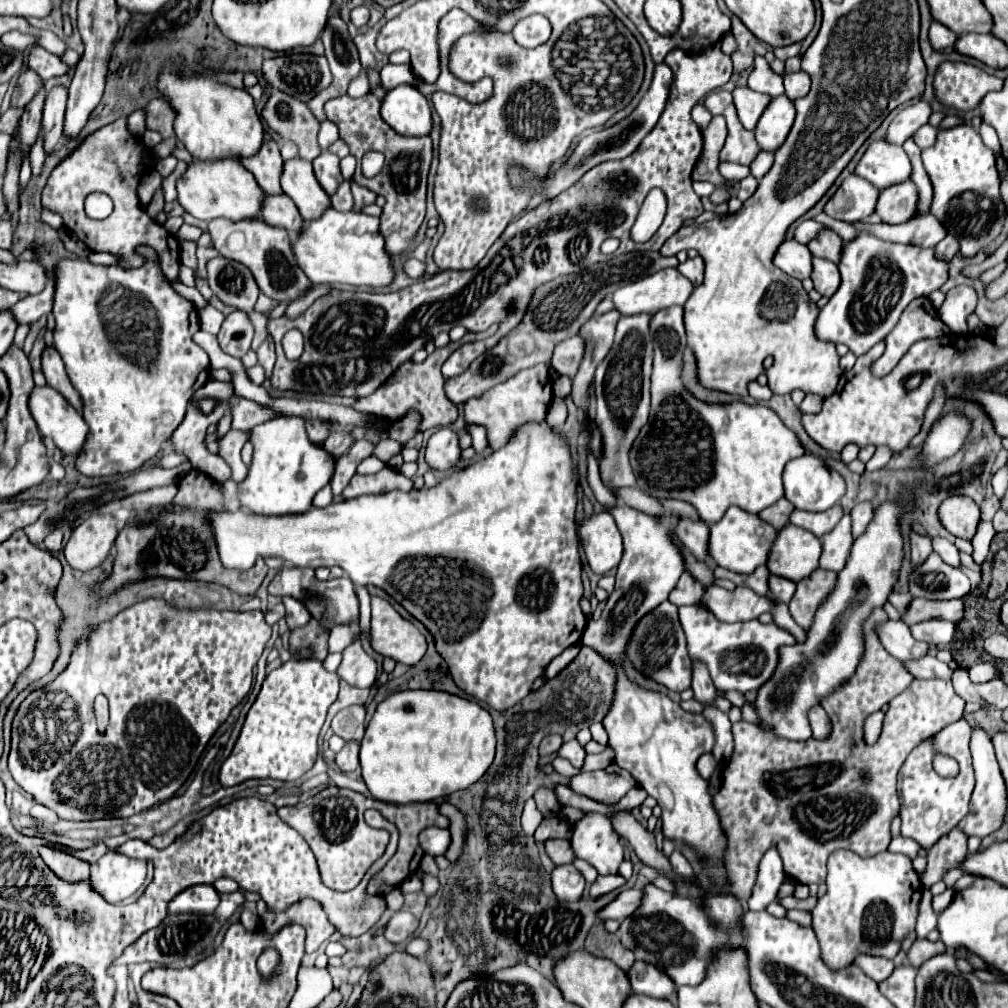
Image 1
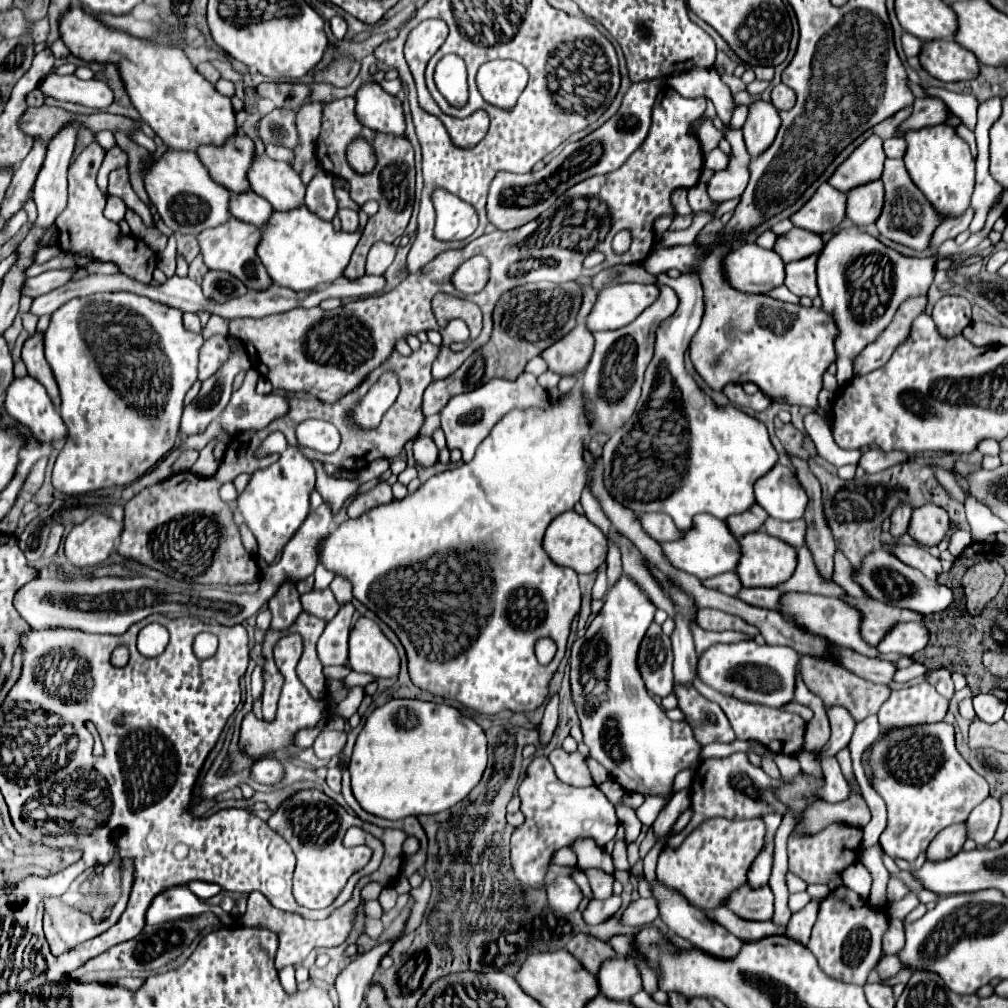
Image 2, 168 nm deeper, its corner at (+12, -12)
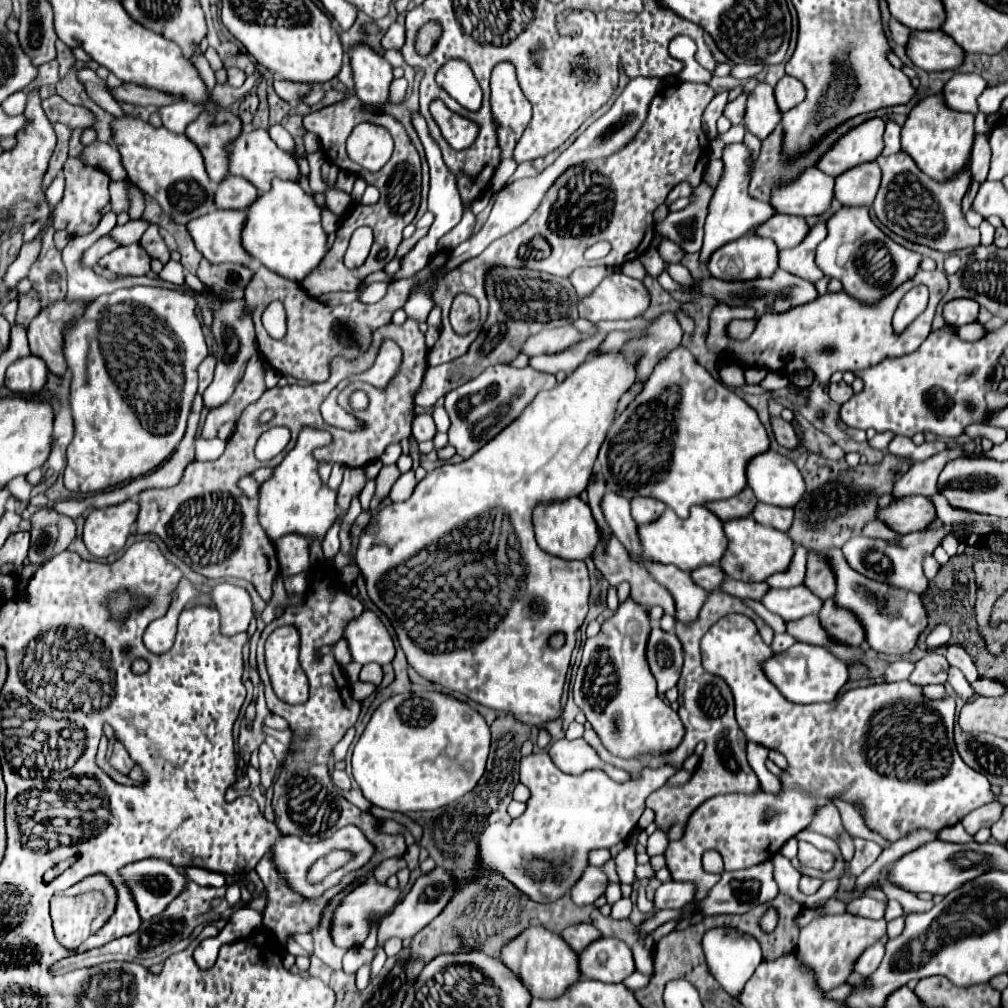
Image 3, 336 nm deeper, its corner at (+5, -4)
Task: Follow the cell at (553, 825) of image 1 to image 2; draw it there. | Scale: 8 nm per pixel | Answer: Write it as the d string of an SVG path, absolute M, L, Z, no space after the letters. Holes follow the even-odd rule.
M563 847L554 853L552 863L565 869L574 868L577 866L577 857L569 847Z

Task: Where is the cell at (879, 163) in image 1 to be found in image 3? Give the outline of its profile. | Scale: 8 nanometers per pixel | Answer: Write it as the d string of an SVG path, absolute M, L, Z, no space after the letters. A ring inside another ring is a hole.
M871 118L851 128L817 160L815 166L829 176L839 176L857 164L877 160L883 150L883 130L885 122L881 118Z

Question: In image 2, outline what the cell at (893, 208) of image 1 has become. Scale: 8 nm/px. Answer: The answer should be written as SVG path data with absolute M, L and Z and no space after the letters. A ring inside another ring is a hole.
M874 180L848 192L846 216L856 226L874 224L882 214L882 204L884 204L884 184L882 180Z

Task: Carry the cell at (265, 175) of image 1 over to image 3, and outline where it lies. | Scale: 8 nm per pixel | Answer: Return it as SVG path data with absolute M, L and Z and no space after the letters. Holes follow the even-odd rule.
M229 110L201 112L187 128L185 136L199 148L205 160L205 170L213 184L219 184L227 176L227 142L239 136L241 120Z

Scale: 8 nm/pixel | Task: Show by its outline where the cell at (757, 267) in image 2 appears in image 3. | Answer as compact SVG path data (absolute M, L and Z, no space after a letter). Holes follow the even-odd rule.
M751 234L723 244L707 262L711 276L721 280L753 280L757 276L771 276L777 266L777 246L773 240Z

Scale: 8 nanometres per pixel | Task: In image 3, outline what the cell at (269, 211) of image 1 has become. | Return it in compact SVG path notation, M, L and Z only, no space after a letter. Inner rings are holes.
M229 174L215 190L215 206L217 208L233 208L233 210L245 210L253 204L257 198L257 188L249 184L241 176Z

